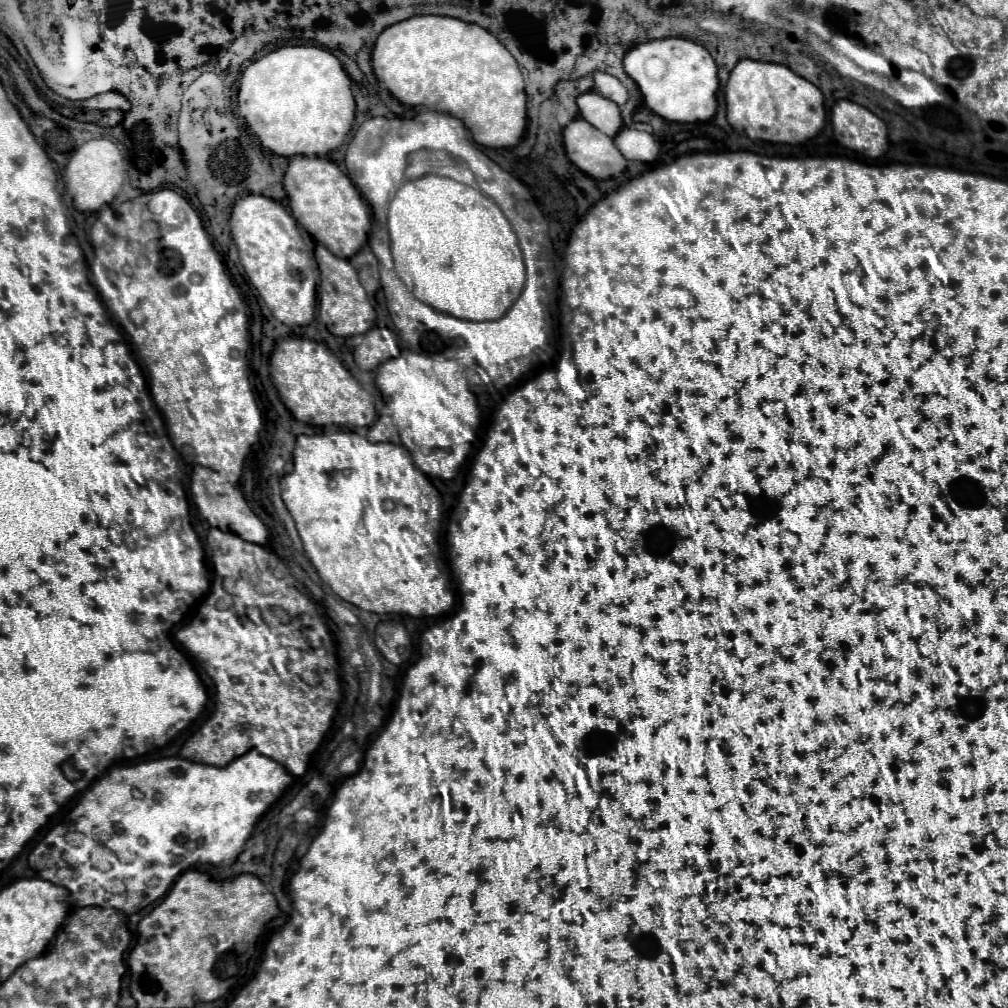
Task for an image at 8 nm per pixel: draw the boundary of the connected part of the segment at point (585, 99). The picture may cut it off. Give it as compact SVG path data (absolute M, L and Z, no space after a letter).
M584 92L578 96L578 108L580 108L580 116L590 122L594 128L602 130L604 134L608 134L610 138L618 134L618 130L622 128L622 118L620 118L620 108L618 104L614 104L612 100L604 98L598 92Z

